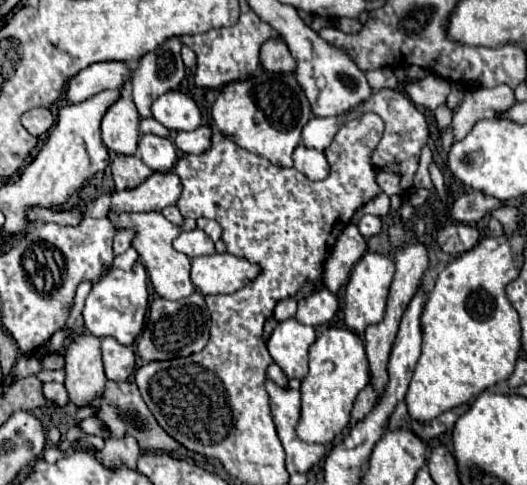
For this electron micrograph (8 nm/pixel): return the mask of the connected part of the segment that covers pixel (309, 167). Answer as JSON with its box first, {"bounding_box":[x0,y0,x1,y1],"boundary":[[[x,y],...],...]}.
{"bounding_box":[293,144,329,180],"boundary":[[[299,144],[293,152],[293,166],[309,180],[323,180],[329,174],[329,162],[323,152]]]}

